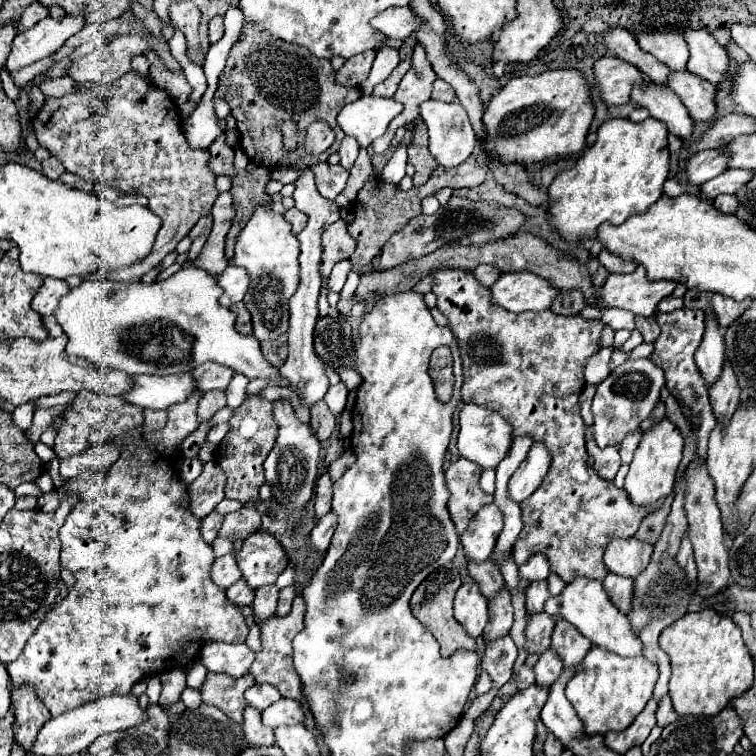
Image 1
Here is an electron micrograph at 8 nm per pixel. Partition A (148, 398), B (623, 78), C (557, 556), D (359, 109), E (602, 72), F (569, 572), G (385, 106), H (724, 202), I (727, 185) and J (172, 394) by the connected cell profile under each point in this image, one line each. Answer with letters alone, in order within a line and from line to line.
A J
B E
C F
D G
H
I

